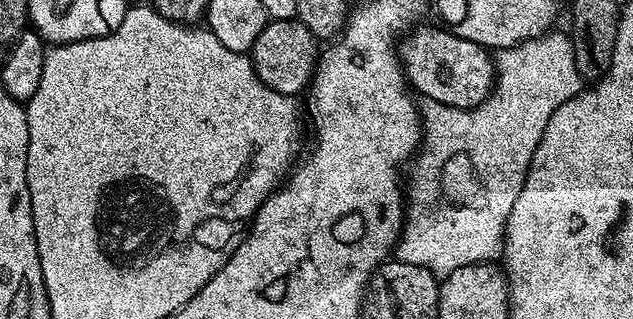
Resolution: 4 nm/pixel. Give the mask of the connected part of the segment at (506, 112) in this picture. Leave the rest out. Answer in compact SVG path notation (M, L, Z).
M551 31L543 37L528 39L523 45L513 45L507 49L497 50L494 57L494 87L482 103L471 109L461 109L460 107L448 107L439 101L423 100L420 105L420 116L422 118L422 143L409 166L408 188L404 193L404 220L402 223L402 235L398 239L396 246L397 260L404 263L412 263L416 267L424 267L429 273L435 275L445 275L456 271L460 267L469 265L481 265L490 263L497 258L502 251L502 242L506 236L506 224L508 215L512 215L512 203L516 203L516 195L524 187L524 179L528 175L528 167L532 163L532 155L540 143L540 135L544 135L544 127L548 127L548 119L568 99L572 99L577 93L582 92L584 82L580 71L576 67L576 45L569 36L566 37L559 31Z

